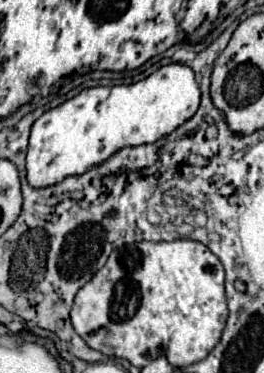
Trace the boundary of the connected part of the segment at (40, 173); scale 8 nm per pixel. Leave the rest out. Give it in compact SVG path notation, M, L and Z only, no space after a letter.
M183 63L165 65L133 85L83 89L35 121L27 151L27 181L31 187L51 187L65 177L83 175L123 147L155 143L173 133L195 115L197 107L199 85L191 67Z

